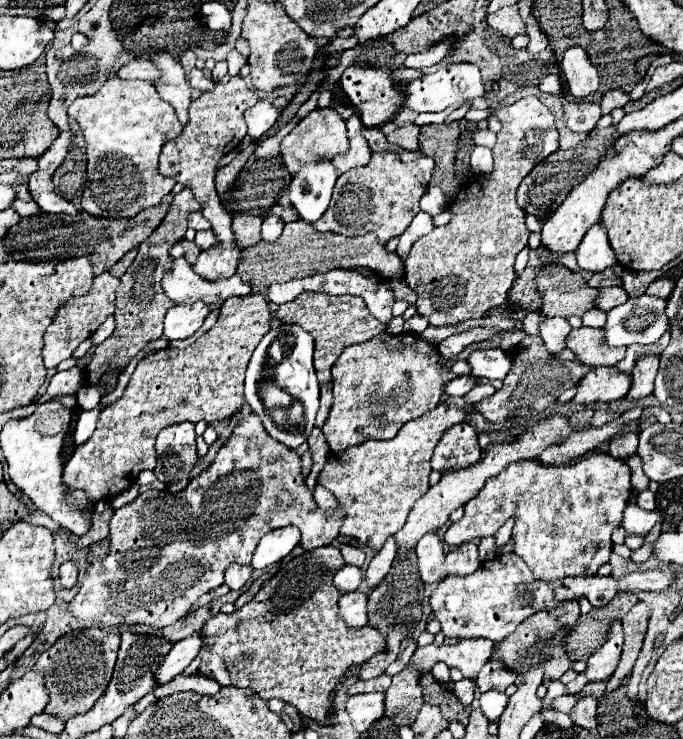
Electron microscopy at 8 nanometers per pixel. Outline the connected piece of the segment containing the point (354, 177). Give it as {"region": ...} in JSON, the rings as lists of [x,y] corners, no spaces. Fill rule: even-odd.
{"region":[[[374,152],[366,166],[352,168],[352,172],[344,172],[338,178],[328,210],[320,220],[316,220],[316,224],[312,224],[312,228],[344,236],[364,236],[368,232],[376,232],[380,244],[386,244],[390,238],[400,236],[420,212],[418,202],[428,188],[432,168],[434,160],[428,156],[420,156],[418,160],[406,164],[396,152]]]}

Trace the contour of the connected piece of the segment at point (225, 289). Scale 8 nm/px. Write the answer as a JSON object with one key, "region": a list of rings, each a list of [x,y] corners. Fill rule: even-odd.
{"region":[[[174,258],[168,272],[164,274],[162,288],[174,304],[192,304],[198,300],[206,304],[222,302],[230,296],[246,296],[252,292],[248,284],[244,284],[238,276],[218,280],[218,282],[206,282],[204,278],[196,276],[192,266],[184,258]]]}

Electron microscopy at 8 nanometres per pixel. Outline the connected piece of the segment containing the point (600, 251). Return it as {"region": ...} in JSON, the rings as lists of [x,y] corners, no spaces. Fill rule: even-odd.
{"region":[[[600,222],[594,224],[584,234],[576,250],[576,258],[578,258],[578,266],[590,272],[602,272],[616,264],[616,256],[612,252],[612,246],[608,244],[608,236]]]}

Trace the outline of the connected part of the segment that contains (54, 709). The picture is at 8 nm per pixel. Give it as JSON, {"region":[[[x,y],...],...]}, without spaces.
{"region":[[[86,628],[62,636],[50,650],[46,650],[34,664],[34,670],[44,672],[44,684],[50,694],[44,714],[52,714],[64,722],[76,714],[86,714],[110,684],[118,648],[120,632],[116,628]]]}

